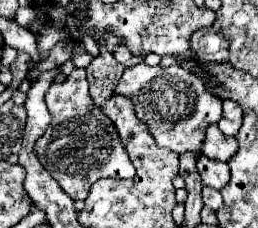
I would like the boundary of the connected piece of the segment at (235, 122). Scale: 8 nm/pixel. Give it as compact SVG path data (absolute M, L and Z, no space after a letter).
M224 100L224 110L218 126L226 136L236 136L238 128L242 126L242 118L242 108L234 100Z

